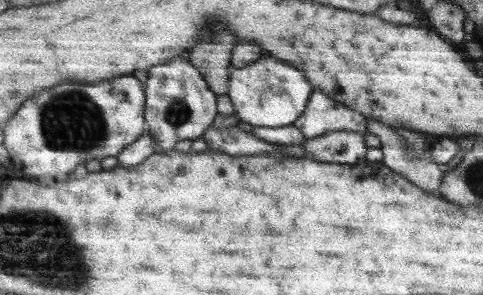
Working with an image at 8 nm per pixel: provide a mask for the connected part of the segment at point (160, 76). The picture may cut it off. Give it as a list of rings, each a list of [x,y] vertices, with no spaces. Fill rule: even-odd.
[[[176,59],[168,65],[158,65],[150,71],[147,81],[147,120],[150,132],[159,143],[160,151],[170,153],[180,141],[204,137],[214,125],[219,113],[219,95],[210,87],[204,74],[190,59]]]

